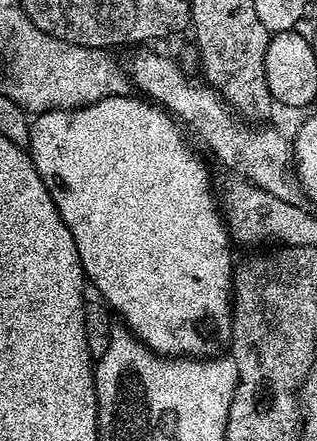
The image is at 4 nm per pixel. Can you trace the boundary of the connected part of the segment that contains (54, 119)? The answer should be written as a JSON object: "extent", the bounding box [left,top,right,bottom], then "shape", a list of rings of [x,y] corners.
{"extent":[28,94,236,358],"shape":[[[127,94],[124,96],[109,96],[97,100],[83,108],[61,108],[51,112],[37,113],[29,121],[30,143],[28,151],[48,194],[60,210],[60,218],[64,218],[64,226],[72,230],[72,238],[76,242],[76,250],[80,254],[82,269],[86,271],[87,281],[99,292],[101,299],[115,313],[122,315],[121,323],[133,332],[146,347],[167,358],[210,358],[219,351],[218,344],[210,336],[202,332],[229,333],[232,319],[232,293],[234,291],[234,270],[236,259],[230,253],[232,239],[227,228],[223,213],[220,211],[219,197],[206,192],[210,188],[210,172],[206,164],[194,153],[192,145],[186,141],[187,133],[183,125],[171,116],[165,108],[143,98],[141,95]]]}

